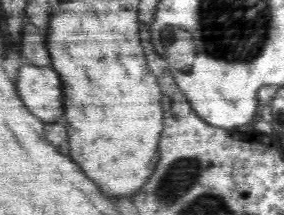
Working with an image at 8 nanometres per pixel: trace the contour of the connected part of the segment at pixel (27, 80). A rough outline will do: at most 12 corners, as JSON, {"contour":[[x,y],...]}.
{"contour":[[24,64],[16,88],[44,122],[64,116],[56,70]]}

